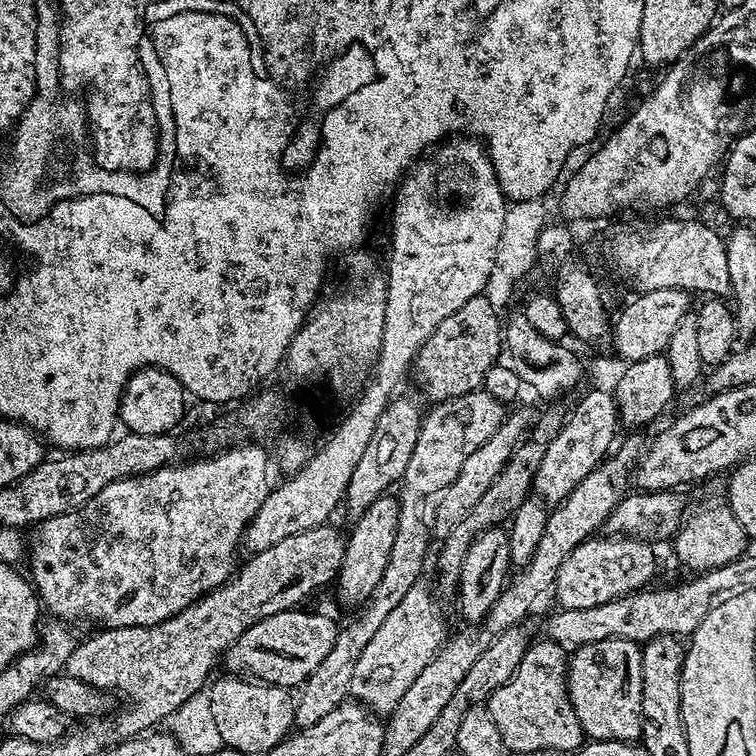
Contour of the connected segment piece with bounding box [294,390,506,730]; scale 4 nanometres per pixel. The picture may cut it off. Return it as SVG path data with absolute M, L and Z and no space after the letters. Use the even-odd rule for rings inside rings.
M485 390L467 392L458 398L441 400L435 405L436 412L423 417L418 441L407 462L398 490L400 502L399 524L395 532L390 560L386 572L372 591L368 605L348 626L337 631L330 654L318 662L318 670L310 674L298 692L298 703L294 708L294 724L297 729L325 723L328 716L344 699L350 696L350 678L354 678L354 666L375 632L386 622L386 617L405 598L406 594L419 583L424 560L430 546L428 526L424 523L424 500L428 496L441 495L453 484L462 465L496 433L498 422L506 416L505 405L495 400Z

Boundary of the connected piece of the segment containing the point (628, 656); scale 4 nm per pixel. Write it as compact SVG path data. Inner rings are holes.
M603 640L602 642L590 642L586 646L575 649L571 653L568 661L568 697L574 706L574 714L578 718L578 722L582 726L585 737L592 740L626 740L629 742L636 742L644 735L642 730L642 662L643 654L642 648L635 640Z

